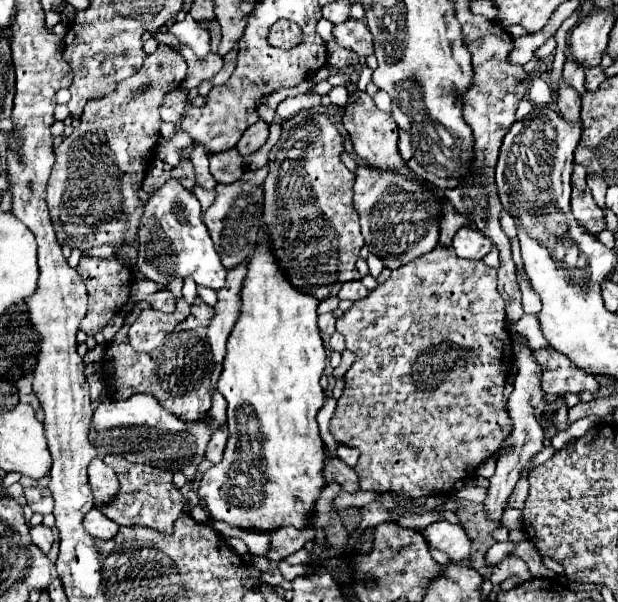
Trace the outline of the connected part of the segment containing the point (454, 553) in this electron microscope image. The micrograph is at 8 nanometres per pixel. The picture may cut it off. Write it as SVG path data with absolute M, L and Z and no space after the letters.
M438 520L428 524L422 534L428 540L428 544L440 548L452 562L467 559L474 548L472 538L466 534L462 524L452 524L448 520Z

